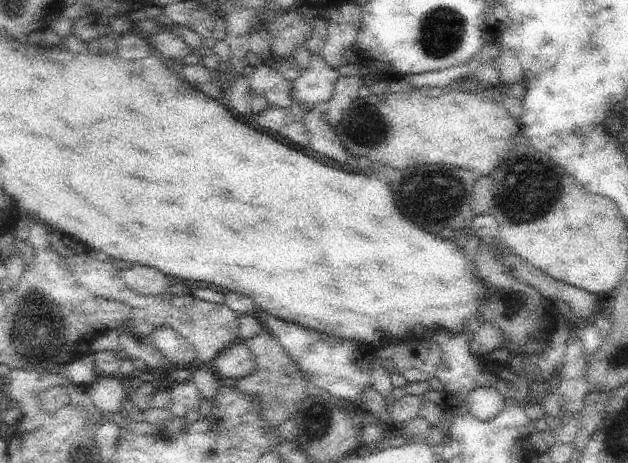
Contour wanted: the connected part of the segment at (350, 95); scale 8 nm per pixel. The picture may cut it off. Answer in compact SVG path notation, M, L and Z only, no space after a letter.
M339 76L331 101L325 106L327 120L334 127L340 124L350 103L359 97L360 88L365 85L362 76Z

